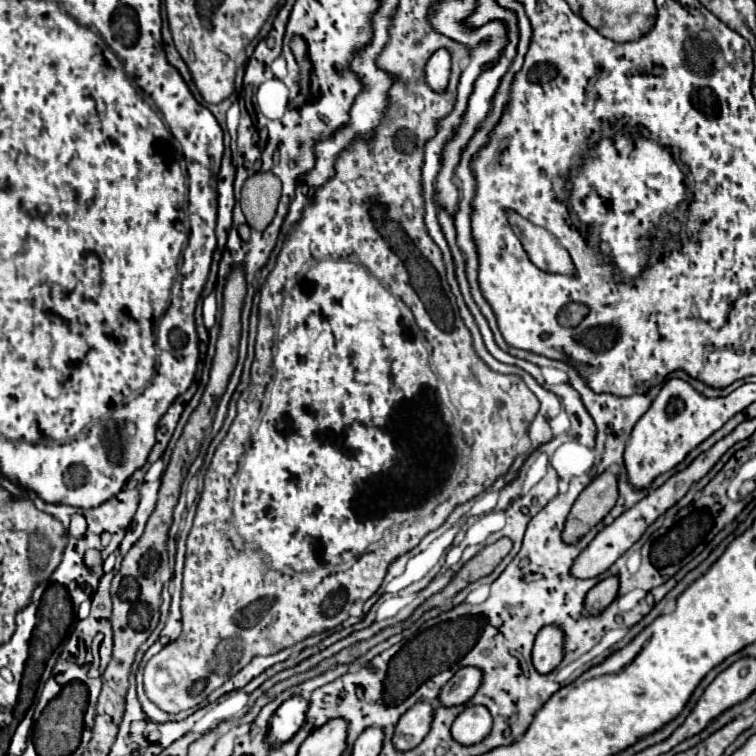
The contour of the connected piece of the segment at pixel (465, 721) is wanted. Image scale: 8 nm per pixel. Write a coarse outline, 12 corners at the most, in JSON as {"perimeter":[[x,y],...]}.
{"perimeter":[[483,705],[457,715],[451,735],[475,745],[489,735],[493,719]]}

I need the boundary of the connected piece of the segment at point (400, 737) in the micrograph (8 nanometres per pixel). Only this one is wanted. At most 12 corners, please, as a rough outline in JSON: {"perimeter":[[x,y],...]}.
{"perimeter":[[415,703],[401,715],[393,745],[417,747],[429,733],[433,705]]}

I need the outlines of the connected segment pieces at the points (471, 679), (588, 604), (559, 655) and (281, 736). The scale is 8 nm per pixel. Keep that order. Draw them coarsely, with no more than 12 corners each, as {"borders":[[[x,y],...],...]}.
{"borders":[[[461,667],[441,689],[445,707],[465,705],[479,689],[479,667]],[[609,575],[585,597],[589,615],[601,613],[615,599],[619,577]],[[543,627],[533,665],[551,673],[563,659],[563,631]],[[287,699],[271,719],[269,743],[289,741],[303,725],[309,701]]]}

